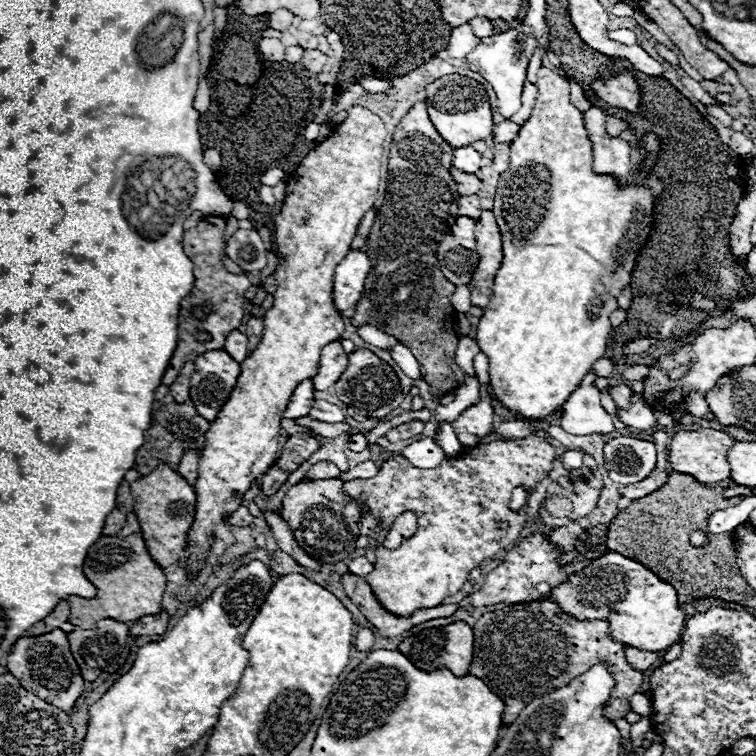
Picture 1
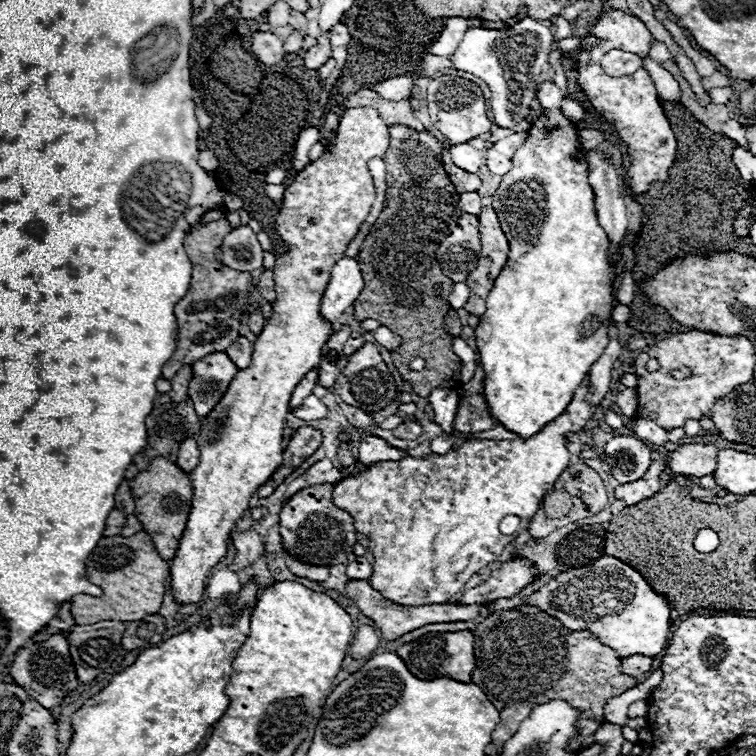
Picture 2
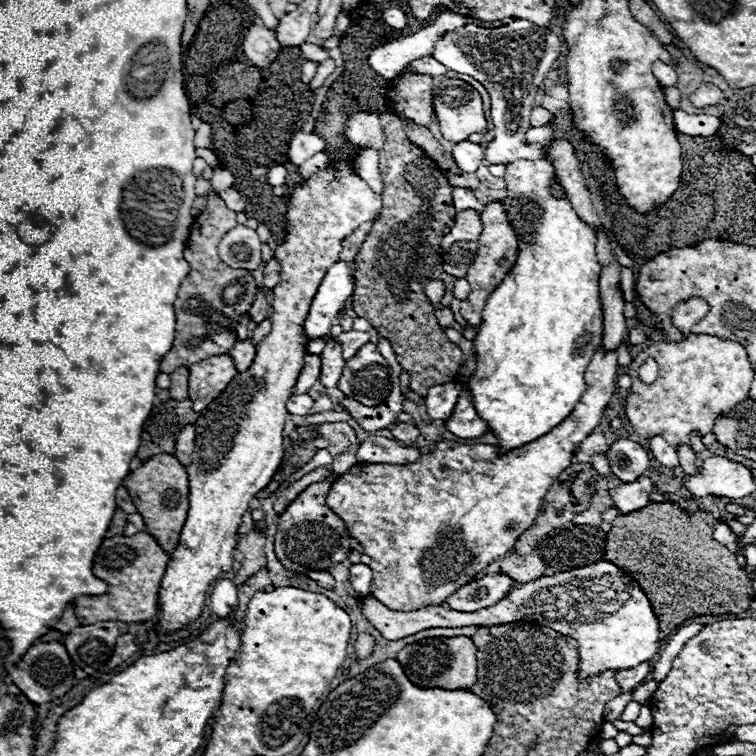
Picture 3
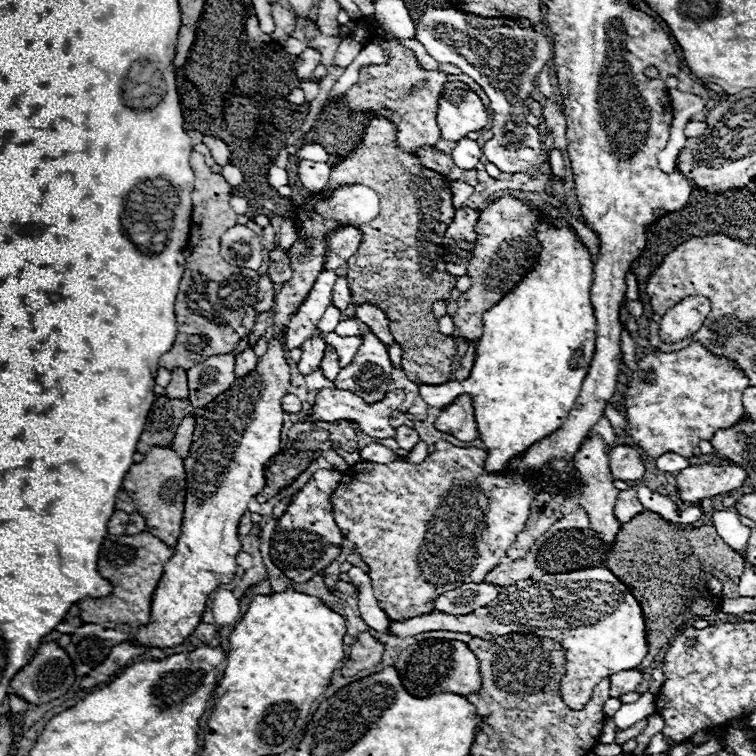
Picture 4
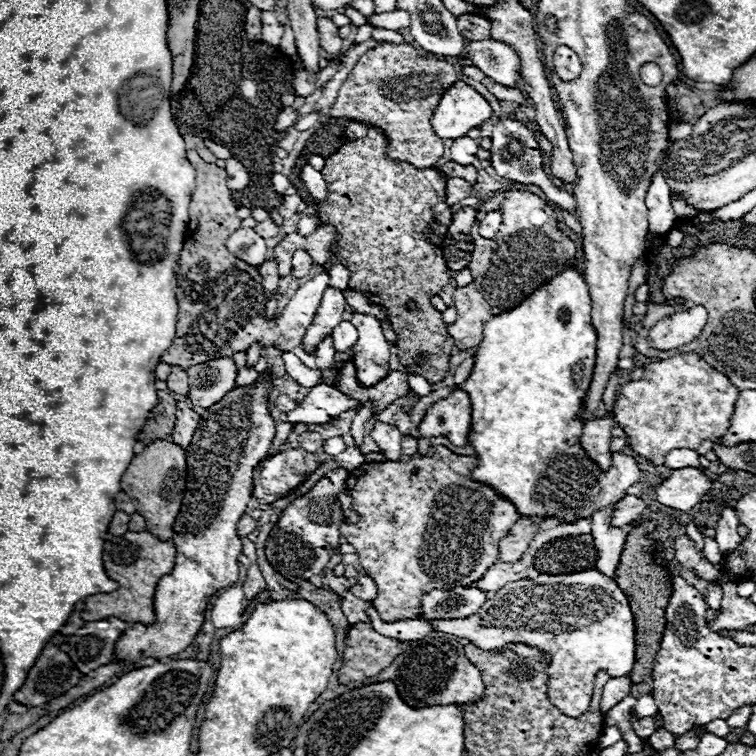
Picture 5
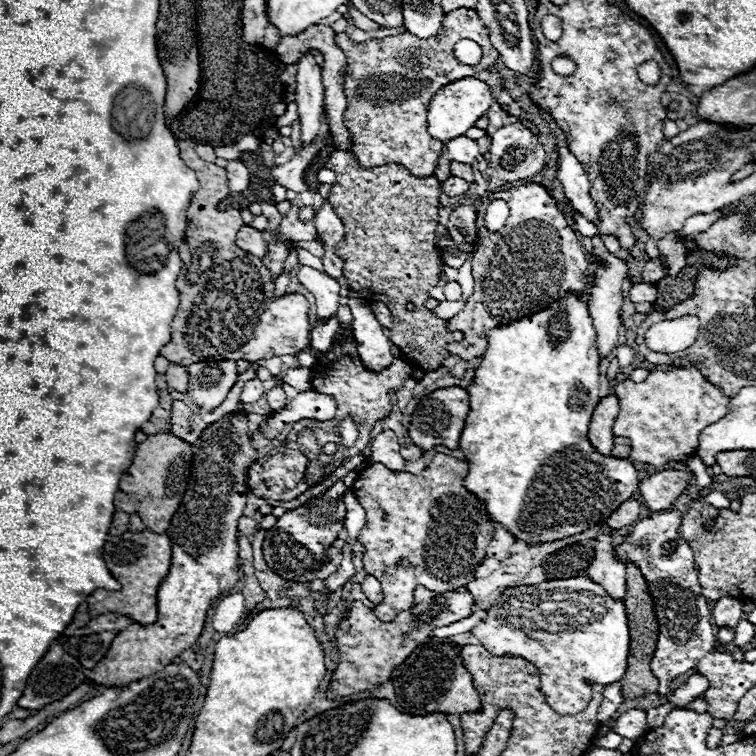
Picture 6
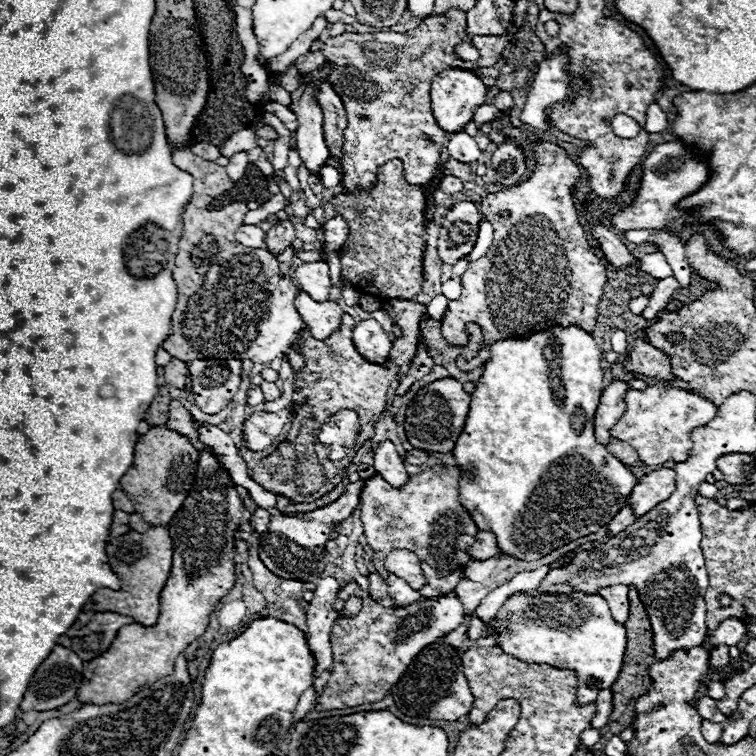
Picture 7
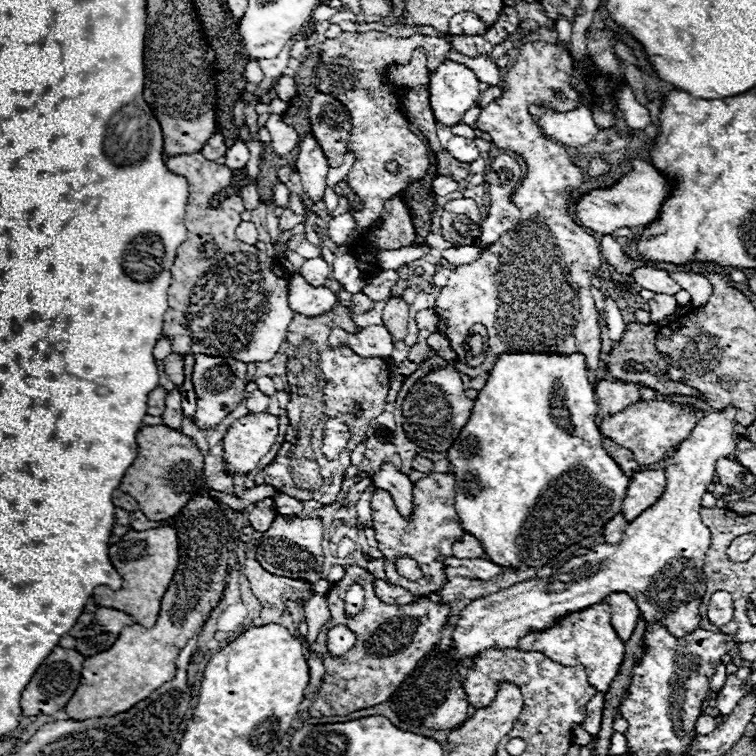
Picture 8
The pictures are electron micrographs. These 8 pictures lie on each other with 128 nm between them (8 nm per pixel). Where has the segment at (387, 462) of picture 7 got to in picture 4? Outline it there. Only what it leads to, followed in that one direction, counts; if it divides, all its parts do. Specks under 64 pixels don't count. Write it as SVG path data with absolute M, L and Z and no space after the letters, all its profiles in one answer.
M324 388L318 392L316 402L314 402L314 414L312 420L320 420L320 422L334 422L334 420L354 420L358 422L360 430L372 438L394 438L394 428L390 426L390 418L392 414L400 408L400 404L404 402L404 392L402 390L392 390L382 402L376 404L366 404L362 398L358 398L356 394L348 392L348 390L330 390Z

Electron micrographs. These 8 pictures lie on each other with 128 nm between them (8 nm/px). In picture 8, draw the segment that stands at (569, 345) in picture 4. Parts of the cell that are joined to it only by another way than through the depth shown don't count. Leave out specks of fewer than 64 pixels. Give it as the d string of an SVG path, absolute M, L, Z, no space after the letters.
M504 352L498 356L492 370L488 372L488 380L486 380L484 388L478 392L478 398L474 400L470 420L466 422L464 430L458 434L452 448L448 450L448 462L452 466L450 470L456 476L456 512L460 514L460 522L464 524L464 530L470 532L472 536L480 538L484 552L488 558L492 558L492 562L496 562L498 566L540 568L548 560L552 560L556 554L566 550L568 546L600 532L604 528L604 524L620 512L630 478L622 472L622 468L602 448L602 442L600 442L602 434L594 422L596 414L598 414L598 398L596 398L594 386L588 380L584 354L556 354L556 352L552 352L552 354L548 354L548 352L546 354L534 354L534 352L532 354L526 354L526 352L524 354L522 352L508 354L508 352Z

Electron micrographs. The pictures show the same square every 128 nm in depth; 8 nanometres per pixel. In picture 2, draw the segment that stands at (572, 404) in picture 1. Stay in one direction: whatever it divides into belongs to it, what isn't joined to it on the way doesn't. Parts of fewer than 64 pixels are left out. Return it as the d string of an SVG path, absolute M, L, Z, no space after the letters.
M612 322L610 342L608 342L604 354L598 358L598 362L594 362L594 366L588 372L590 386L588 386L586 400L590 404L598 406L604 400L604 396L610 392L610 380L612 380L610 372L612 372L612 364L618 360L618 356L620 356L620 344L616 340L616 328L614 328L614 322Z

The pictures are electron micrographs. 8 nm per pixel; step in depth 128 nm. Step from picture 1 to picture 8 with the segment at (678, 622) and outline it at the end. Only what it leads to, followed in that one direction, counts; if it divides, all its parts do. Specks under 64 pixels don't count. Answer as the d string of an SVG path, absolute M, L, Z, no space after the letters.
M598 602L594 606L588 606L580 612L564 616L560 622L556 622L552 628L544 632L528 632L518 640L520 650L534 650L542 652L550 660L564 664L564 666L576 666L582 664L588 672L590 686L596 692L606 692L610 682L616 678L618 668L624 658L624 642L616 634L616 630L610 624L610 606L606 602Z

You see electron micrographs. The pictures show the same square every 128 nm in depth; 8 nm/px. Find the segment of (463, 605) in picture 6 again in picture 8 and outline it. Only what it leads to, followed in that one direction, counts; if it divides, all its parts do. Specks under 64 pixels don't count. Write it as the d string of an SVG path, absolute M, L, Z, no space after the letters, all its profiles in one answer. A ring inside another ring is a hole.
M348 566L344 578L330 588L328 592L328 608L332 614L332 620L322 628L320 638L312 644L312 650L322 652L324 664L326 664L326 674L322 680L322 686L310 706L310 716L344 716L354 710L370 708L376 704L386 702L404 678L414 670L416 662L440 640L444 622L448 622L450 616L450 604L442 602L432 602L428 598L420 598L412 604L406 606L390 606L384 604L382 600L376 598L374 594L374 578L368 570L362 570L360 566ZM360 582L364 588L364 610L354 616L346 618L344 616L344 596L346 590L354 584ZM334 626L348 626L356 634L356 644L338 658L332 658L326 648L326 632Z

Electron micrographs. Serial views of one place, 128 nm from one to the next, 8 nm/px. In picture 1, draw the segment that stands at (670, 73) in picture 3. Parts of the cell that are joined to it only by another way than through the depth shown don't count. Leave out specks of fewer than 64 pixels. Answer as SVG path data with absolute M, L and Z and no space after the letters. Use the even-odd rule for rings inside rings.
M610 30L608 36L616 38L618 42L628 42L628 44L642 44L642 42L646 42L646 40L638 38L632 30ZM678 70L678 78L680 78L680 82L682 82L682 84L684 84L684 86L686 86L686 88L688 88L688 90L690 90L702 104L708 106L708 104L714 104L714 102L716 102L718 106L724 106L722 102L718 102L716 98L712 98L712 96L710 96L710 94L696 82L696 80L692 80L692 78L690 78L688 74L684 74L682 70Z

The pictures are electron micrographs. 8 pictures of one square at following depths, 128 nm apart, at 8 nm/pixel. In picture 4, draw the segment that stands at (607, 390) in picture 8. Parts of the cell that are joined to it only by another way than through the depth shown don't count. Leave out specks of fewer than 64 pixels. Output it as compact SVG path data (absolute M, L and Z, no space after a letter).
M600 436L584 440L584 446L580 446L580 450L576 452L574 468L576 468L576 476L580 480L578 502L590 516L590 528L600 536L600 540L604 540L606 544L612 544L618 530L620 530L620 522L614 516L614 504L616 504L616 498L618 498L618 488L614 488L614 484L612 484L608 454L604 450L604 442L602 442Z

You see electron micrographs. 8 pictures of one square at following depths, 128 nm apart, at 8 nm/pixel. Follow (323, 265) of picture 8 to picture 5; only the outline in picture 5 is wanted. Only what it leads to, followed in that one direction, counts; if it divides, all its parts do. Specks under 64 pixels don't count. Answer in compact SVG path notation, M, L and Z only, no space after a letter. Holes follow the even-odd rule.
M296 250L294 252L294 258L292 258L292 276L294 278L302 278L304 274L308 274L310 272L310 268L312 268L312 258L310 258L310 254L306 252L306 250ZM328 288L324 292L324 298L322 298L322 304L320 304L320 310L316 312L316 318L312 322L312 326L308 328L306 336L304 336L304 350L308 354L314 354L316 346L332 334L332 328L338 326L342 322L342 314L344 314L344 294L336 288Z

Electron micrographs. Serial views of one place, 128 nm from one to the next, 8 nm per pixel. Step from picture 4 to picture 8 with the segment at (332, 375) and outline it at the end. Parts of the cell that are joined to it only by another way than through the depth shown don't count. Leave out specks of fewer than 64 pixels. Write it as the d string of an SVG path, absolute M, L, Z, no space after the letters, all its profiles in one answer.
M300 274L292 276L292 282L288 286L288 298L290 298L288 302L290 302L292 310L296 310L308 318L330 312L338 302L336 294L332 294L326 286L312 288Z

